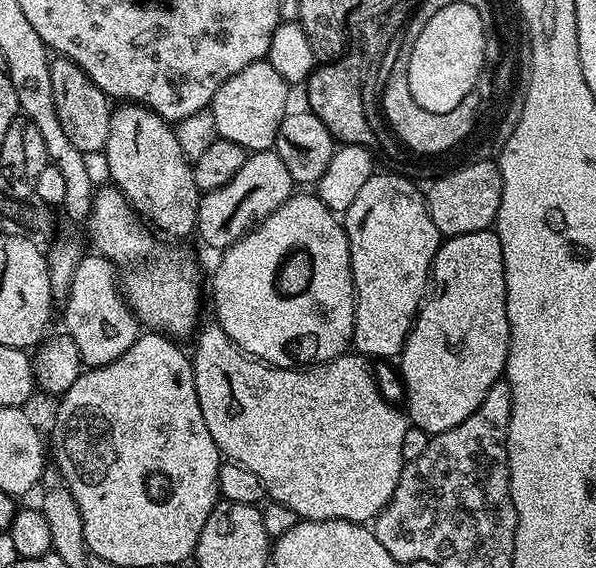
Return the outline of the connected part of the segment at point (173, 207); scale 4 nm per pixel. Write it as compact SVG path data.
M126 101L115 106L110 112L105 153L110 183L155 232L163 236L195 234L200 192L194 183L193 166L180 153L174 127L167 120L140 103Z

